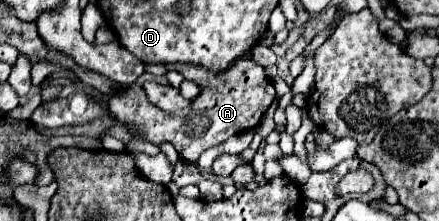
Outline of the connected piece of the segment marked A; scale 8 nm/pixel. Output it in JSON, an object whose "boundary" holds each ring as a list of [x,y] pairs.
{"boundary":[[[237,58],[225,72],[211,72],[203,66],[193,64],[177,64],[177,72],[181,72],[187,80],[193,80],[203,88],[195,102],[191,102],[191,106],[173,114],[161,112],[157,106],[145,100],[143,88],[133,84],[127,90],[121,90],[111,96],[109,110],[117,124],[125,126],[127,130],[133,130],[133,134],[143,140],[147,138],[155,146],[163,142],[173,144],[181,160],[187,162],[197,162],[203,150],[225,142],[233,134],[255,128],[275,98],[275,88],[267,80],[265,70],[255,60]]]}

